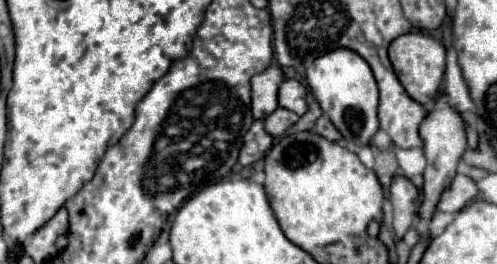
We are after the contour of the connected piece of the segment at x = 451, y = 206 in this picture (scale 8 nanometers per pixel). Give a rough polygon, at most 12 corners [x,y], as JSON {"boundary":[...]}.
{"boundary":[[456,174],[438,210],[458,212],[478,196],[478,184]]}

